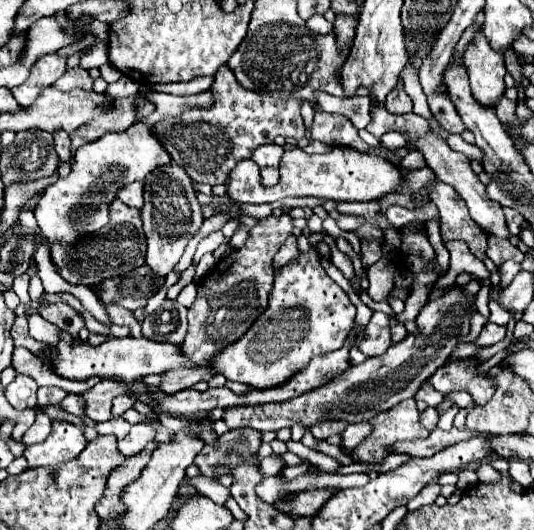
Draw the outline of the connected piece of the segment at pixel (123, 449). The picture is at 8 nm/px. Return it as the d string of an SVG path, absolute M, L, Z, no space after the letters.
M135 424L131 428L131 432L117 440L117 446L119 446L119 452L125 454L125 458L141 452L145 448L147 442L151 442L155 438L155 430L149 426L149 424Z

